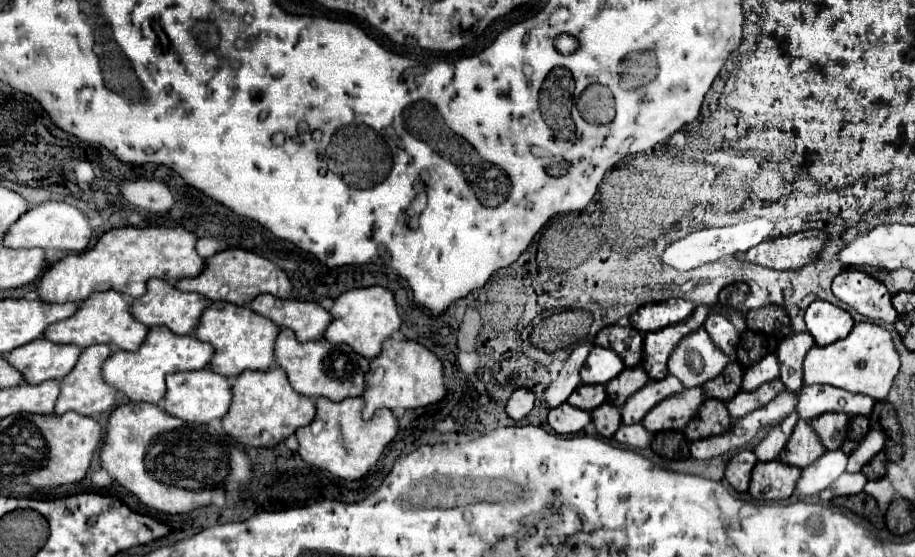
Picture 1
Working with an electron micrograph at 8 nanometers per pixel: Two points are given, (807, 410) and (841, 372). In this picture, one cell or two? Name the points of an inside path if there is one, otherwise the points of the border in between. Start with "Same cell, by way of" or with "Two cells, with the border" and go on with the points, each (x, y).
Two cells, with the border (803, 385), (821, 384), (835, 386), (852, 394), (870, 396), (875, 401)

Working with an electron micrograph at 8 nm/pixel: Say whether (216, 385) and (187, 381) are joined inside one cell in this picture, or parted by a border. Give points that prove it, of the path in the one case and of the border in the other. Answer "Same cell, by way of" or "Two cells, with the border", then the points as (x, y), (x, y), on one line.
Same cell, by way of (216, 384)

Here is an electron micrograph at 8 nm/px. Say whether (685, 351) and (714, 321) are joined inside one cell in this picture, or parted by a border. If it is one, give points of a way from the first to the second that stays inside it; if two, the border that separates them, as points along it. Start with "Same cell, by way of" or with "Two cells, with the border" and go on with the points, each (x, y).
Two cells, with the border (704, 325), (706, 332), (708, 332), (710, 338), (712, 339), (712, 342), (718, 348), (720, 348), (720, 350), (725, 355), (733, 357)

